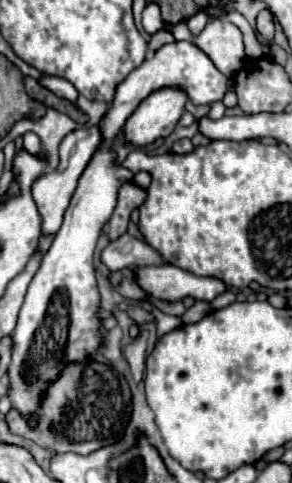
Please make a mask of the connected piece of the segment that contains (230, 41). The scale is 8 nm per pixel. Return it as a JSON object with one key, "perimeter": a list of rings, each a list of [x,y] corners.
{"perimeter":[[[212,18],[200,34],[192,34],[188,24],[180,22],[174,26],[172,34],[176,40],[196,44],[228,78],[234,78],[246,62],[242,32],[228,20]]]}

